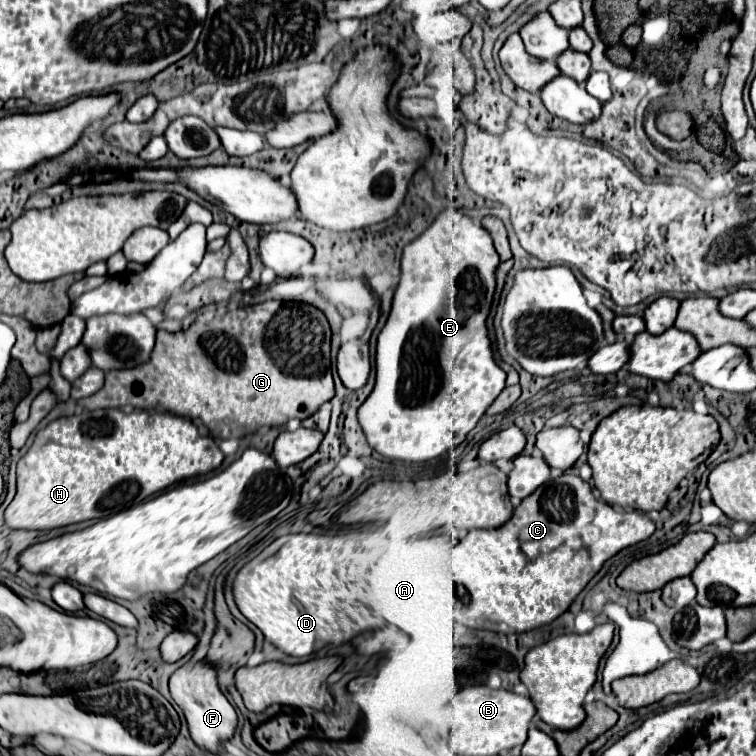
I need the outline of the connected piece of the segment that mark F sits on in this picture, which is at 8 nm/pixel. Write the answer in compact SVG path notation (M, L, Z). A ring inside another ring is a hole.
M198 662L192 670L176 670L170 676L170 694L174 702L184 710L194 742L198 742L198 746L204 746L204 750L218 750L220 744L234 734L236 710L220 692L216 682L216 670L212 666Z

